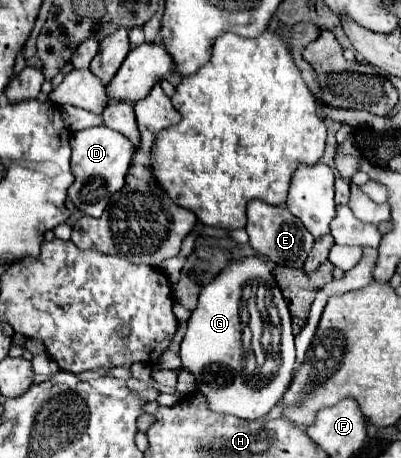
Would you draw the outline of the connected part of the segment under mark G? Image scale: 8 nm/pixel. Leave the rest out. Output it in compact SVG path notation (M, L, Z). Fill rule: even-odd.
M251 255L229 261L229 265L201 289L199 305L191 313L187 321L187 333L181 343L181 363L185 369L189 369L197 383L201 393L207 397L209 409L225 415L235 415L241 419L261 419L287 391L291 379L293 379L293 365L295 365L295 347L293 347L293 333L291 333L291 315L287 309L287 303L275 283L275 277L271 273L271 267L265 259ZM241 309L249 311L249 329L253 331L253 349L257 351L257 369L253 375L243 375L243 343L241 343Z

